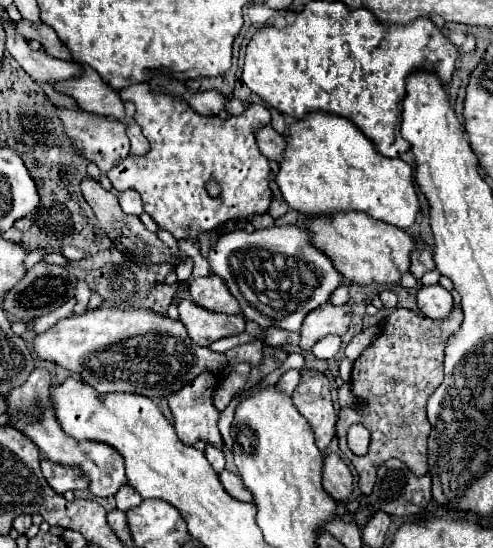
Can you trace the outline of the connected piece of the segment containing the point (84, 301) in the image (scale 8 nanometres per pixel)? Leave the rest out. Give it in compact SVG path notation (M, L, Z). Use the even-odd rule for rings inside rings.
M79 280L77 282L77 288L75 288L75 314L83 314L87 310L87 304L89 304L89 298L91 298L91 288L87 286L87 282Z

